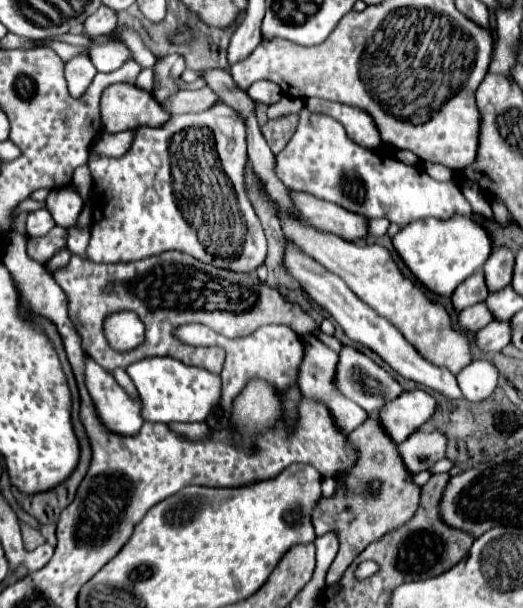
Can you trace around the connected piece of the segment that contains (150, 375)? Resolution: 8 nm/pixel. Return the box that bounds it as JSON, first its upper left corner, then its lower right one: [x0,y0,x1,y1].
[127,357,221,423]

